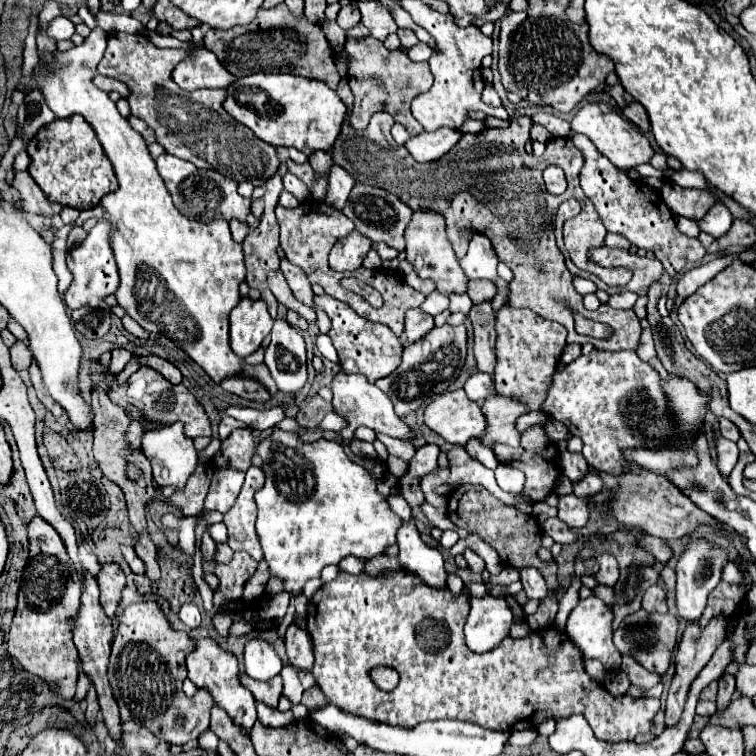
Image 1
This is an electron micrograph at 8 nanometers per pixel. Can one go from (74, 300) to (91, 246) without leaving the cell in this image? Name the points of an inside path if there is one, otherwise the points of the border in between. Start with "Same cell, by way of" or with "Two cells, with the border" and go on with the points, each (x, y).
Same cell, by way of (82, 273)

